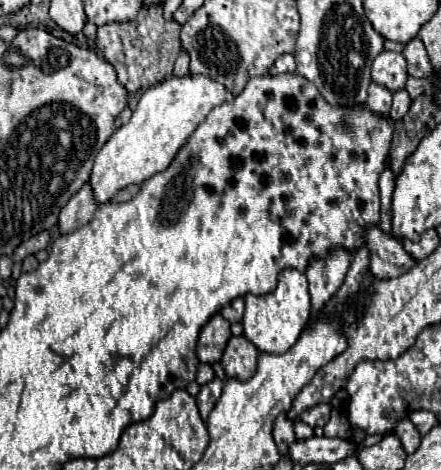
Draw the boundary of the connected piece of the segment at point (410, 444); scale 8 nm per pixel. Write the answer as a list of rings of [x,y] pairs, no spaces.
[[[411,419],[399,421],[397,427],[395,427],[395,433],[399,435],[399,439],[401,439],[401,443],[403,443],[403,449],[405,449],[407,453],[415,453],[415,451],[417,451],[419,443],[421,443],[421,435],[419,435],[417,427],[411,423]]]

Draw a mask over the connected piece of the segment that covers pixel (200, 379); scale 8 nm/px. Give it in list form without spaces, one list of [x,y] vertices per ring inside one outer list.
[[[201,363],[199,367],[197,367],[197,383],[199,385],[205,385],[205,383],[209,383],[211,379],[215,377],[215,373],[213,373],[213,369],[211,369],[211,365],[207,365],[207,363]]]

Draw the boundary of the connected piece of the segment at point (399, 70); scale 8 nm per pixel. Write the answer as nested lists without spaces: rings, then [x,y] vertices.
[[[381,51],[373,61],[371,77],[375,83],[385,85],[389,91],[399,91],[407,81],[407,61],[403,53],[397,51]]]

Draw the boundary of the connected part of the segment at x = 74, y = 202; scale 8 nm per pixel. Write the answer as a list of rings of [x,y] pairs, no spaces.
[[[83,185],[63,207],[63,211],[59,213],[59,231],[63,235],[69,235],[71,231],[87,225],[93,217],[97,209],[97,203],[93,201],[93,193],[91,193],[91,185]]]

